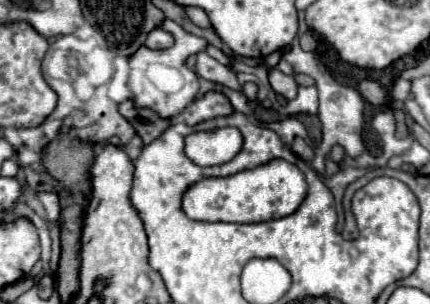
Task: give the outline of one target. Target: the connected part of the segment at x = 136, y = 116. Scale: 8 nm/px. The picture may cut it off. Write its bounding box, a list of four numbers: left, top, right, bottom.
[119,100,169,144]

